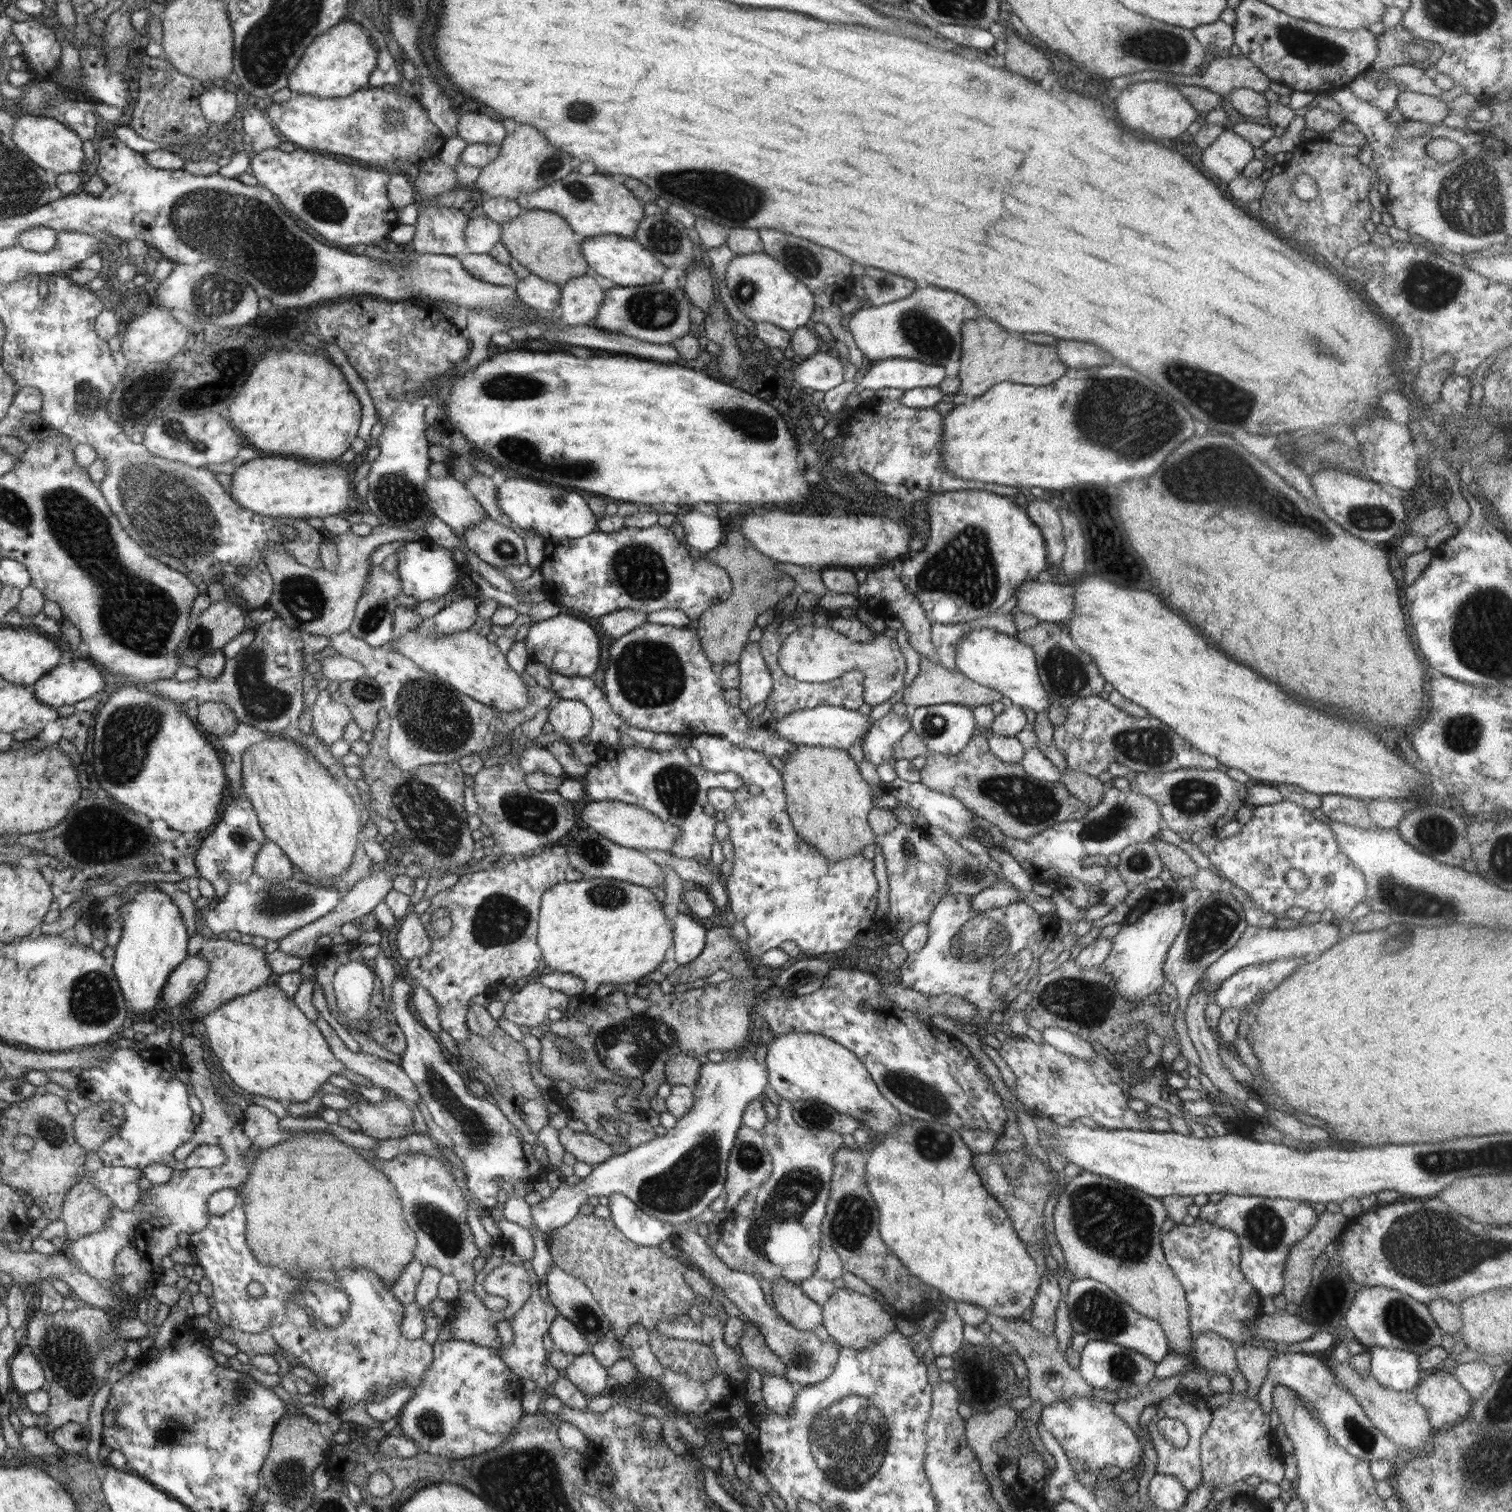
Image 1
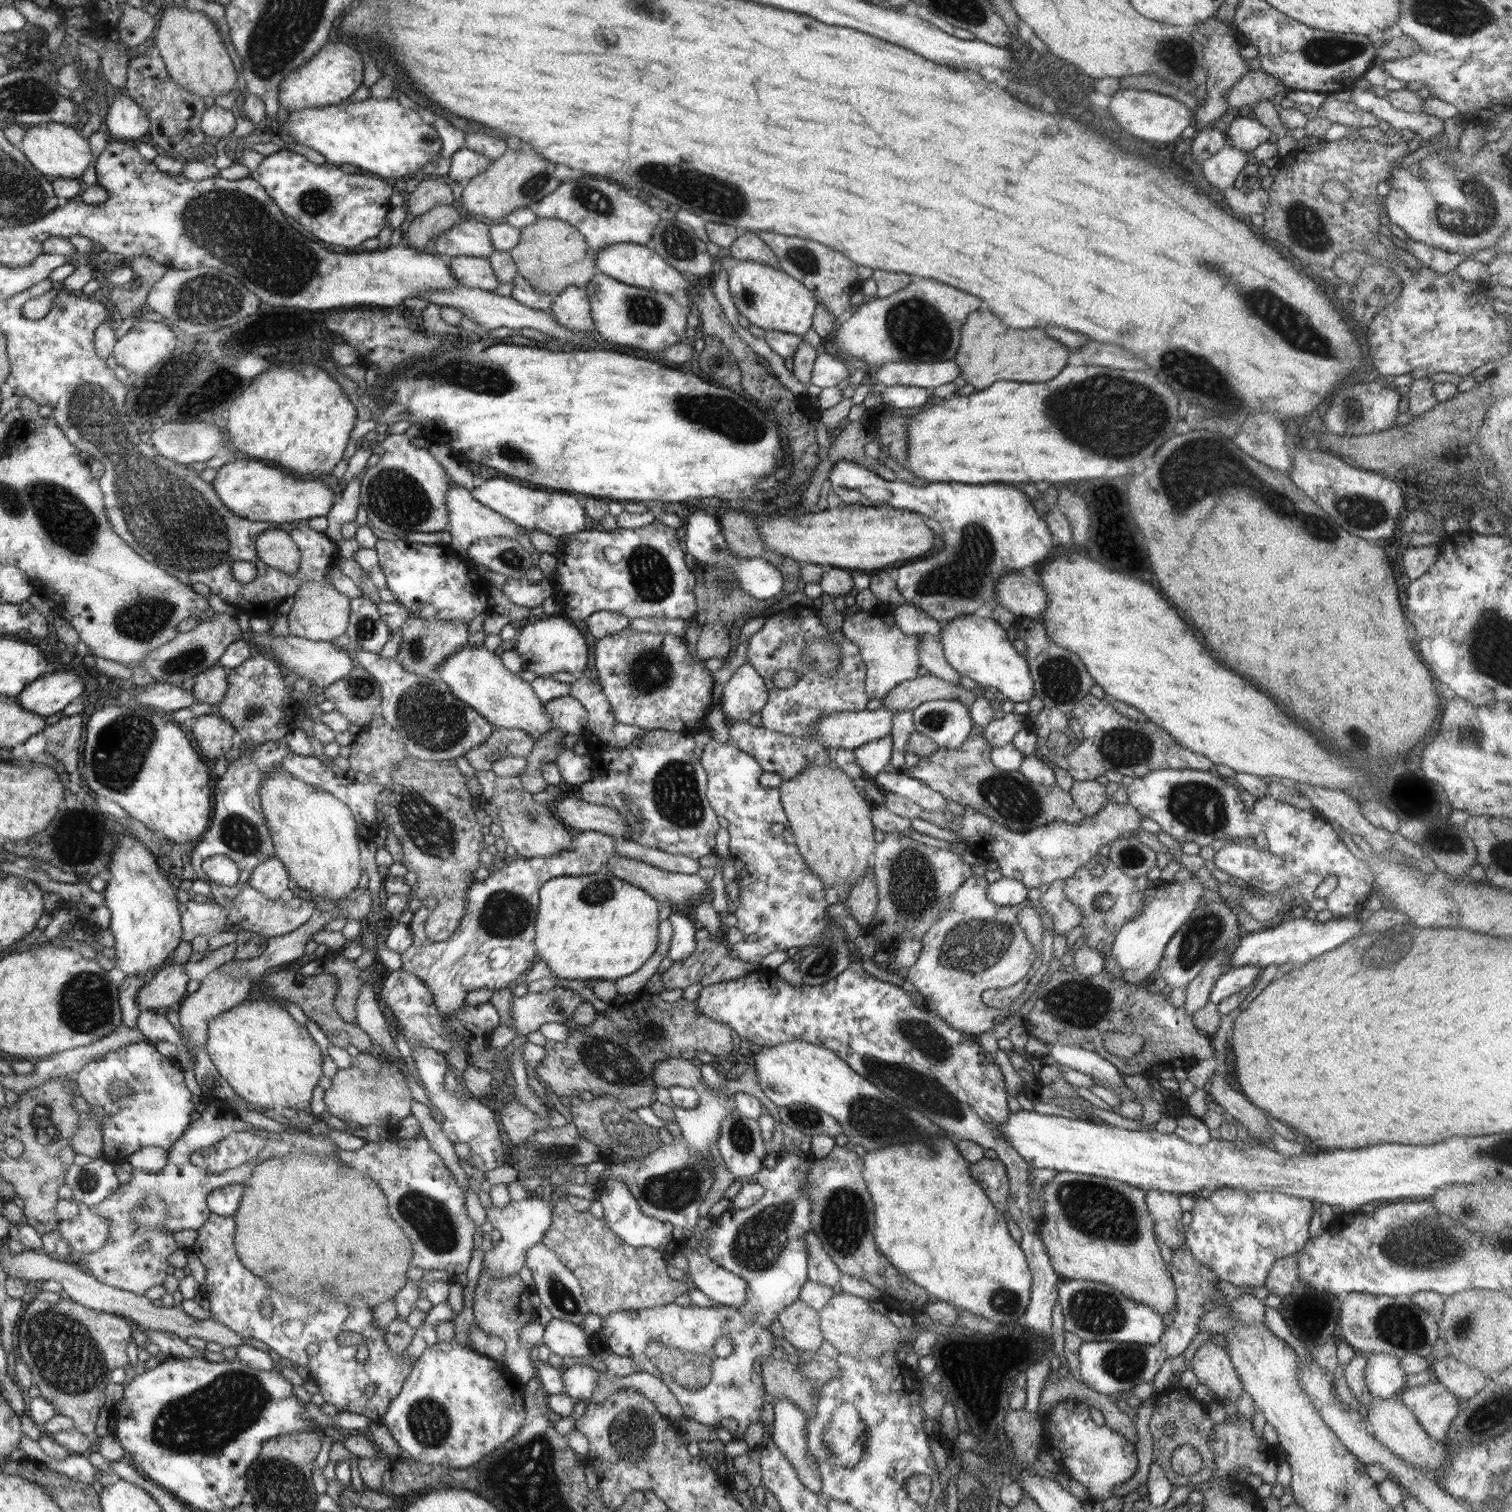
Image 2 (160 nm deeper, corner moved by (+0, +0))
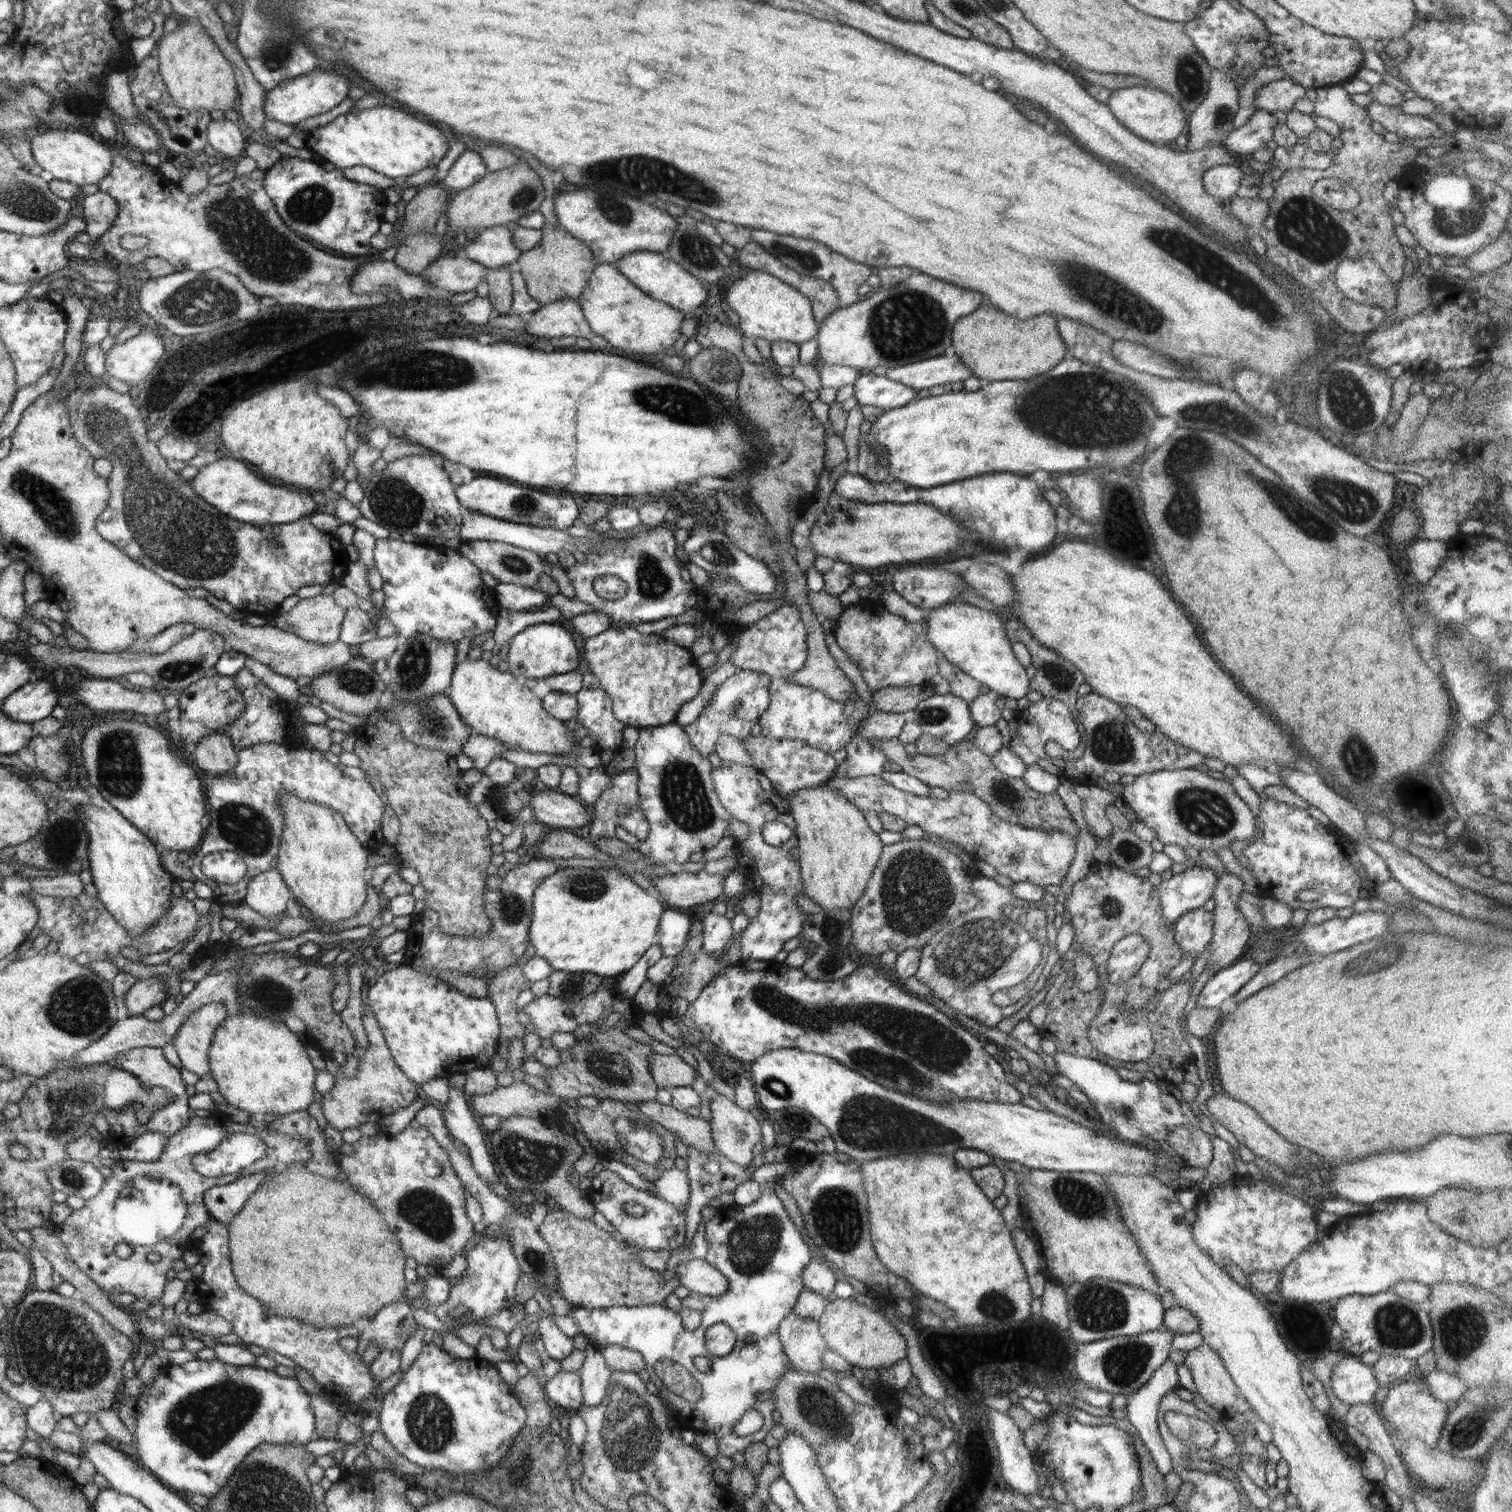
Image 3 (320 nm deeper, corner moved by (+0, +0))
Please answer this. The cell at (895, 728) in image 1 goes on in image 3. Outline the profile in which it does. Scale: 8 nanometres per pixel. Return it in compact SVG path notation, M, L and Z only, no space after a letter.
M854 736L845 746L846 758L835 770L838 778L858 778L859 776L878 776L883 773L887 756L862 736Z

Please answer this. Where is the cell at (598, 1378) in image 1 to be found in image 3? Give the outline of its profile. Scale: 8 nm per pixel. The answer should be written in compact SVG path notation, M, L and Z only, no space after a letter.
M561 1370L552 1378L546 1379L548 1398L565 1410L580 1410L583 1395L583 1390L580 1390L580 1377L578 1372Z

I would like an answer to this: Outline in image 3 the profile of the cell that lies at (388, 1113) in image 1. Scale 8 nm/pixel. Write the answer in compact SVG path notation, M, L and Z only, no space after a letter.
M364 995L362 999L362 1022L369 1038L369 1047L360 1059L361 1066L356 1071L354 1078L347 1081L341 1070L338 1070L334 1078L334 1088L322 1096L321 1102L328 1125L332 1125L340 1132L344 1129L358 1128L359 1125L367 1122L379 1123L380 1117L389 1116L400 1108L408 1108L419 1096L418 1086L406 1077L406 1074L392 1059L379 1022L369 1005L364 1002Z

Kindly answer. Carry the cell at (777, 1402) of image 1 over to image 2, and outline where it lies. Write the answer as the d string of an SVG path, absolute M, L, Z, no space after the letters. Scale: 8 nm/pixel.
M776 1398L772 1404L774 1422L768 1427L769 1436L791 1462L798 1480L808 1490L820 1492L823 1484L817 1460L807 1451L807 1418L789 1398Z

